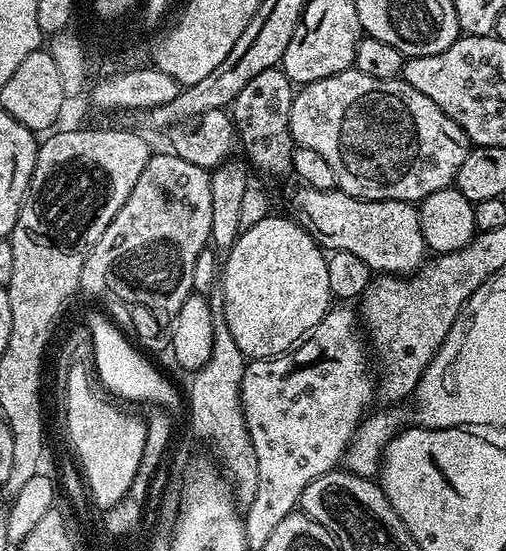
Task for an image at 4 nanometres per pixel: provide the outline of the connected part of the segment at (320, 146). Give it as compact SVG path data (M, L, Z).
M356 69L335 73L331 77L323 77L314 83L304 84L293 96L289 128L294 144L307 149L315 149L315 153L320 153L327 161L327 165L331 165L331 173L335 173L337 187L351 197L360 199L394 199L399 202L416 204L418 201L426 199L431 193L450 186L456 180L459 165L463 165L463 161L469 156L471 150L467 133L463 133L463 129L459 129L459 125L455 125L455 121L451 121L451 117L447 117L447 113L443 113L443 109L439 109L439 105L435 105L435 101L431 101L431 97L423 97L423 93L419 93L419 89L415 89L410 83L405 82L404 78L367 77L367 73Z

